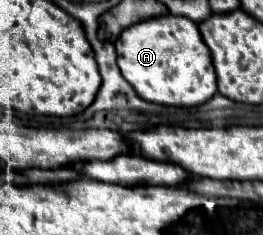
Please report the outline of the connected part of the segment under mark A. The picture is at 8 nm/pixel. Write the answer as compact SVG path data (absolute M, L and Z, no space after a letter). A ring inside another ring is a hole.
M160 16L138 22L116 40L118 68L136 94L148 102L166 106L198 106L216 94L216 72L196 30L196 22L184 16Z

